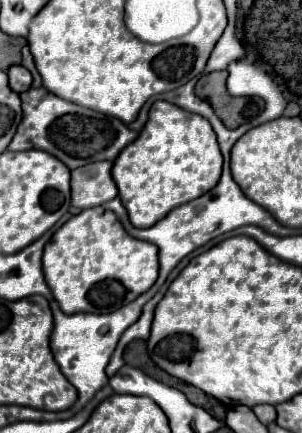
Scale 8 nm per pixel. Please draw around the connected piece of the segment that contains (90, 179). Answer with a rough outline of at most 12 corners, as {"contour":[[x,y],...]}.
{"contour":[[112,161],[72,171],[72,205],[88,209],[118,195]]}

